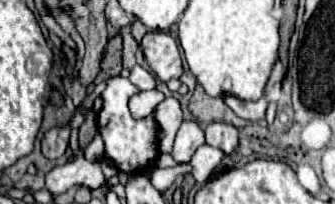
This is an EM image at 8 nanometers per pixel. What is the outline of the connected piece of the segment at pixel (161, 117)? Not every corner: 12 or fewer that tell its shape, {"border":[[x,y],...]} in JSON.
{"border":[[165,98],[155,108],[155,120],[165,138],[159,150],[169,154],[173,136],[183,122],[183,110],[175,98]]}

